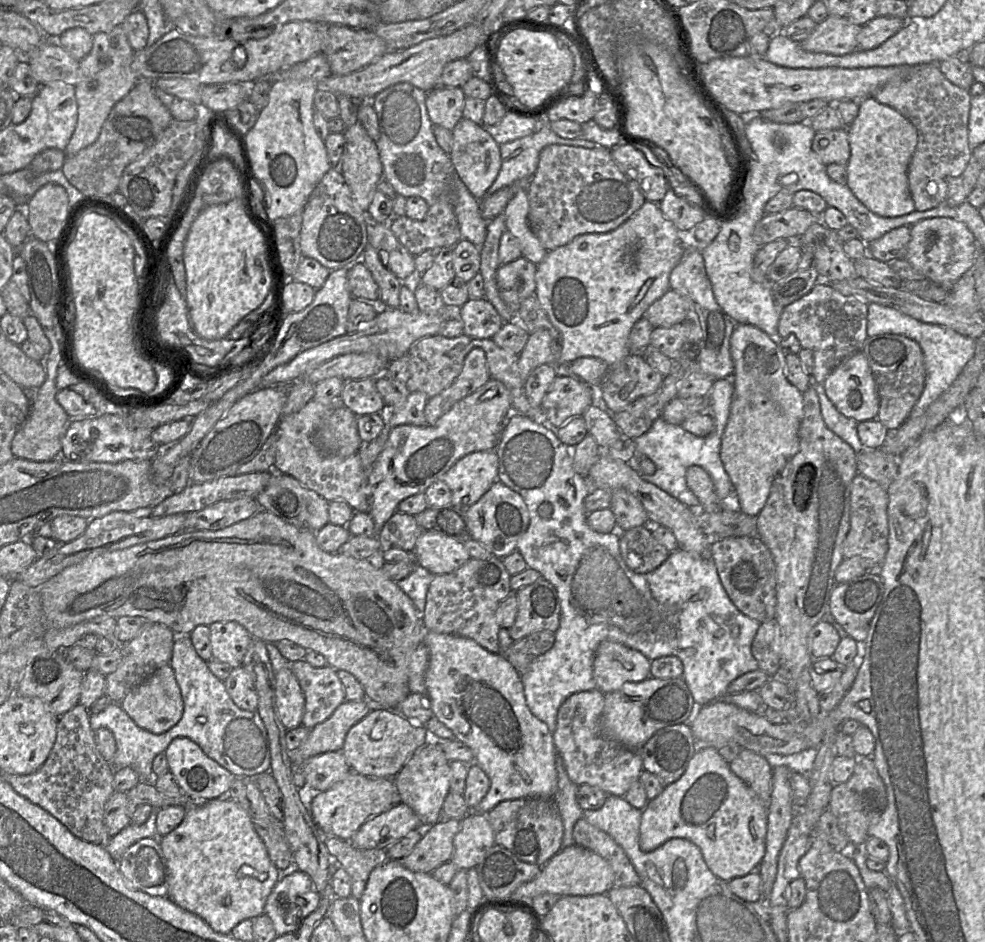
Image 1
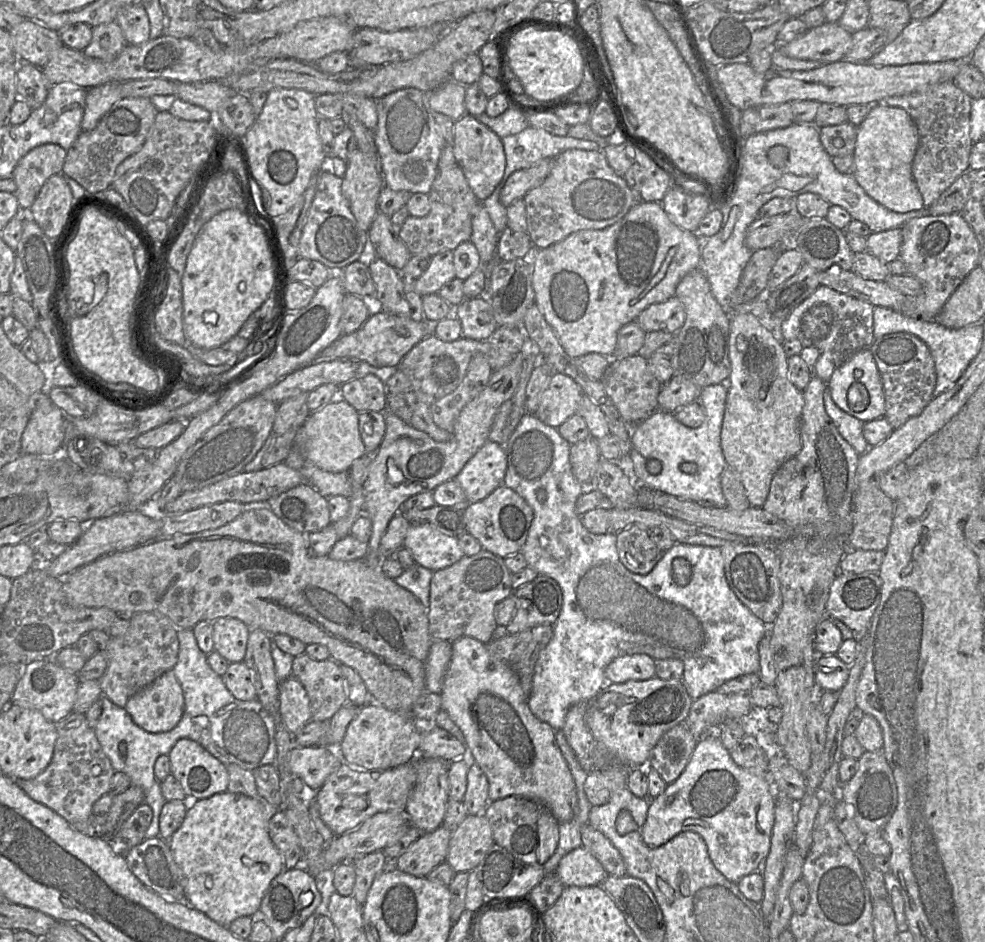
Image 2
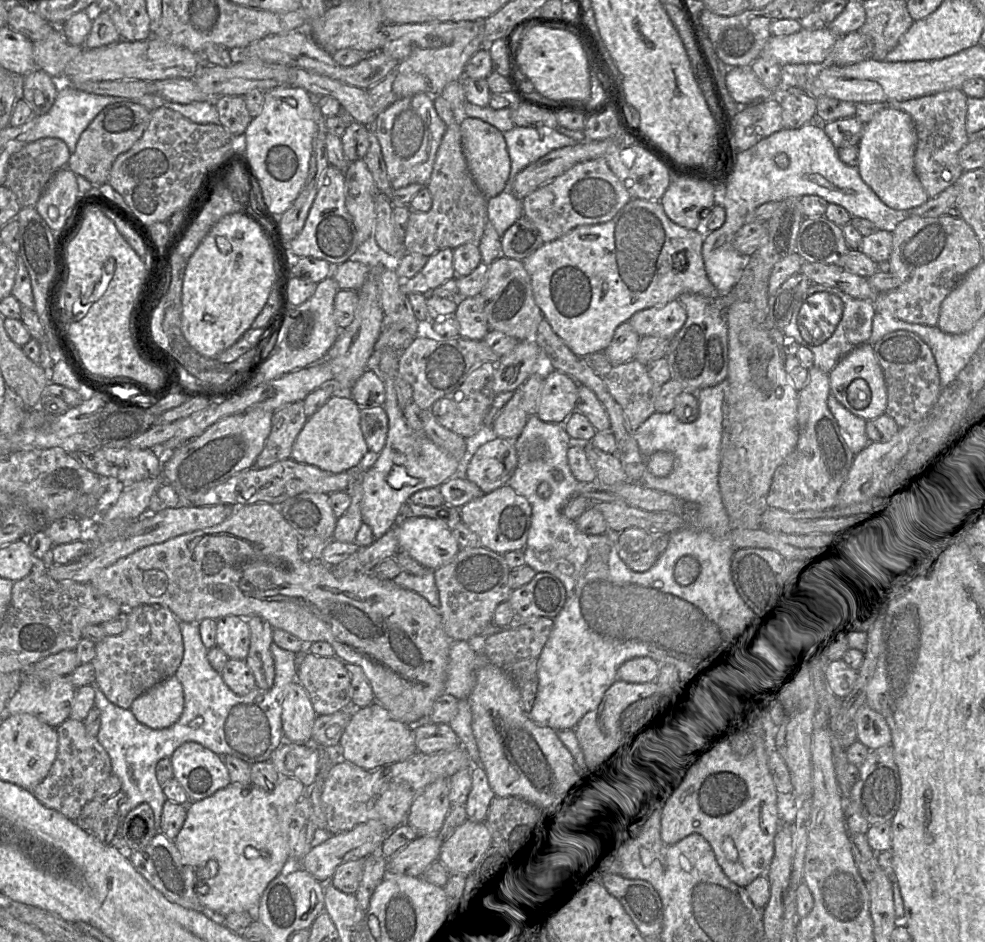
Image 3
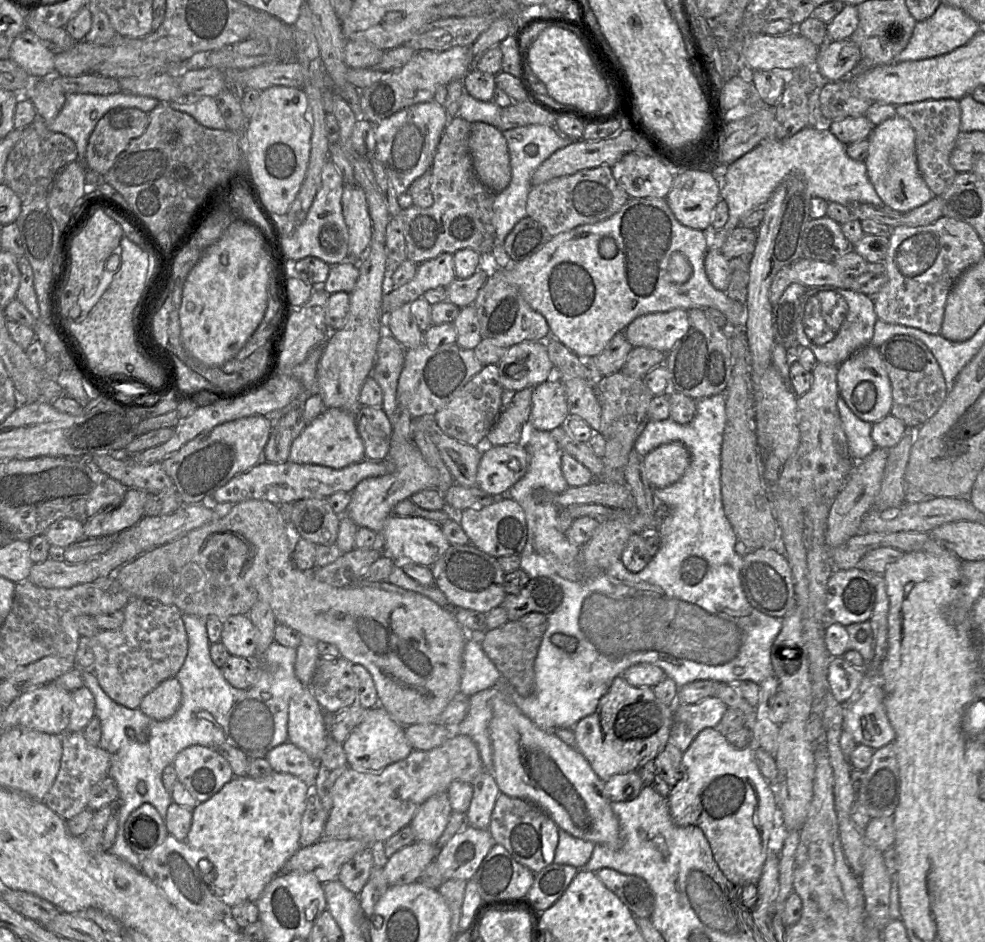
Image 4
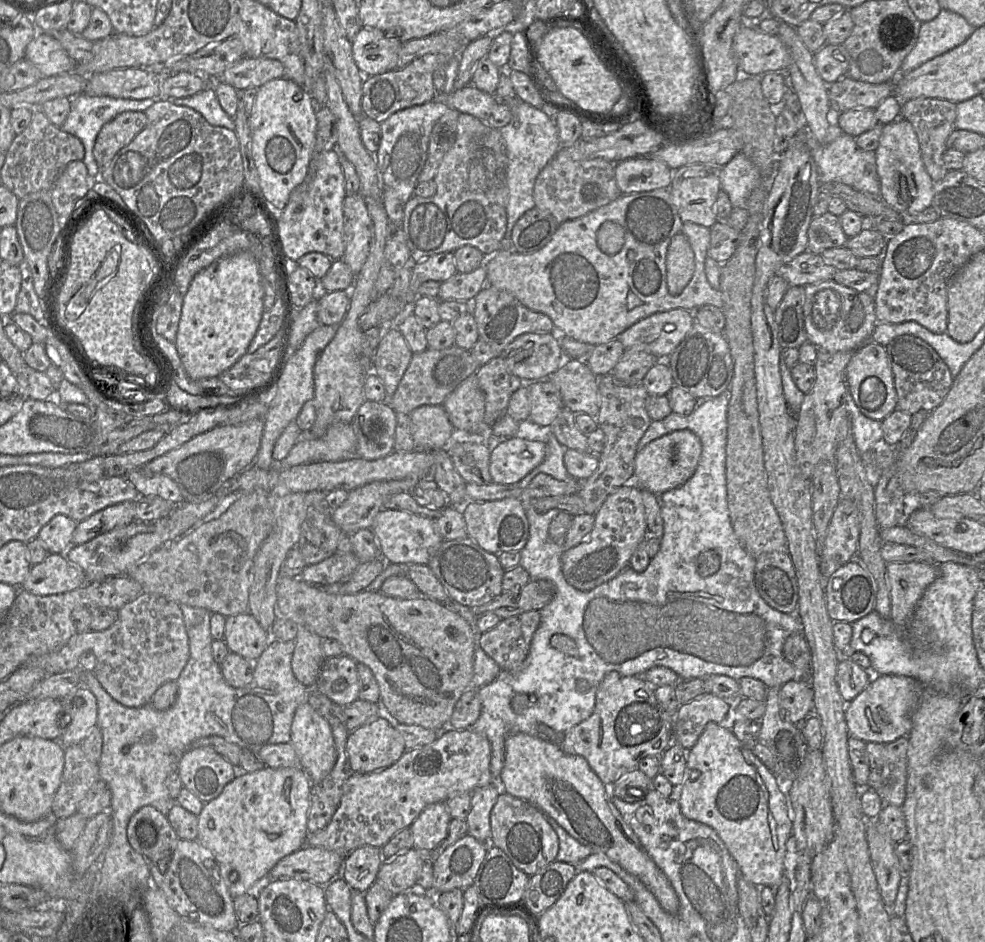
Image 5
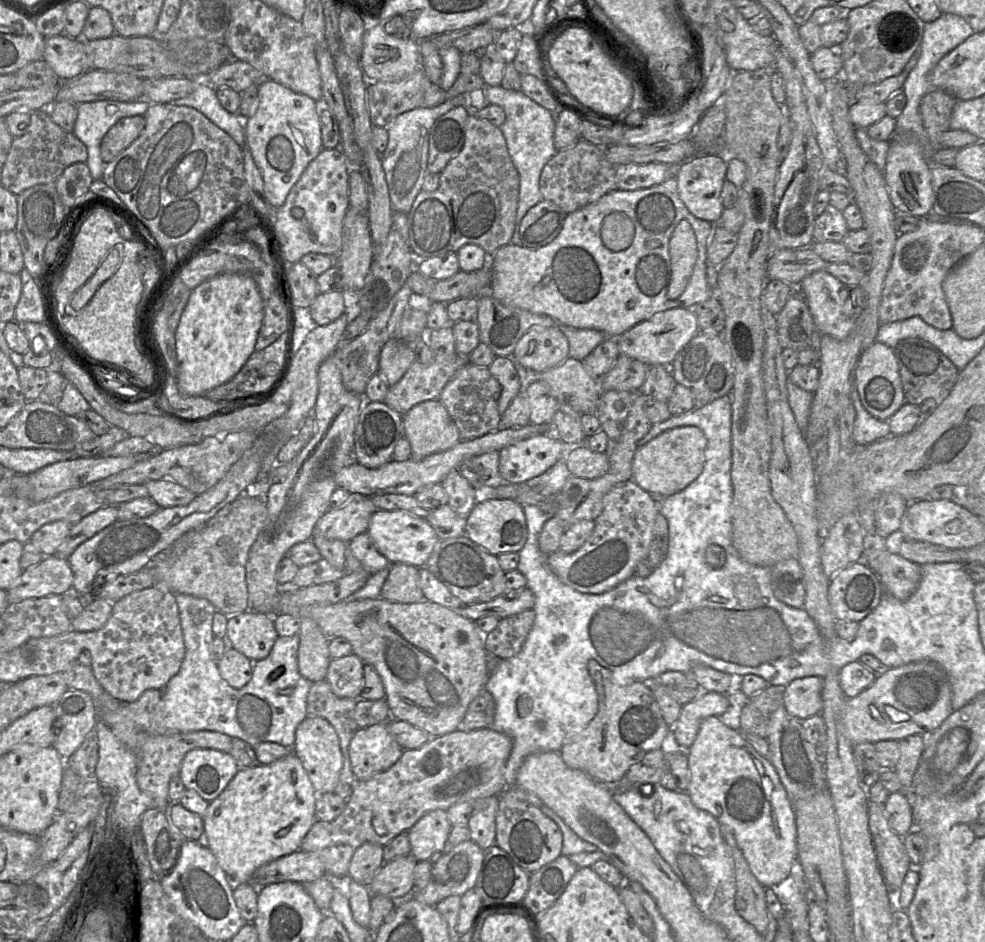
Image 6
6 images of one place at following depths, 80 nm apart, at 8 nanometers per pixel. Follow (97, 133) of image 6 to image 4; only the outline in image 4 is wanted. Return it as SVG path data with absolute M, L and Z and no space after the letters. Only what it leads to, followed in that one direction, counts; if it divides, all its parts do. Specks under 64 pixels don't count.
M119 92L109 95L94 94L67 94L65 103L53 121L45 121L48 130L64 134L69 137L76 145L78 158L76 161L84 163L86 147L89 137L96 124L108 111L117 107L137 108L145 113L151 112L160 102L152 97L138 96L127 92Z

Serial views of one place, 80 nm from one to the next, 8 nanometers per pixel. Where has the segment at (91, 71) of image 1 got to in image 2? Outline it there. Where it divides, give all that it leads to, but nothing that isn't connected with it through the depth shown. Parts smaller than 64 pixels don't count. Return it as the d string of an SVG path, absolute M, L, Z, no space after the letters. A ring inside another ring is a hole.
M116 21L92 27L92 40L83 50L86 56L111 61L127 45L122 29ZM108 82L87 89L85 109L81 122L82 132L93 130L110 108L122 99L122 82Z

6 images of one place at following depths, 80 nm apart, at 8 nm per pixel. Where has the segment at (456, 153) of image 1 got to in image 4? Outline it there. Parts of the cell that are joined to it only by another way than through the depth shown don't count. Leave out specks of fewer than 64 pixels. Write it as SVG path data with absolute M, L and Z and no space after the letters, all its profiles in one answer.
M473 122L469 149L478 179L491 192L502 192L512 176L508 145L503 133L493 125Z

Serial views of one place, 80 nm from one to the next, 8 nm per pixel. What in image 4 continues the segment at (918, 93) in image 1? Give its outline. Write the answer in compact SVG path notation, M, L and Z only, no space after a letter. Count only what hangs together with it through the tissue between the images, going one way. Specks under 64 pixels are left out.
M929 99L895 106L896 114L907 119L915 132L915 150L918 169L935 196L941 195L952 183L957 172L949 163L956 139L960 133L961 108L959 100Z

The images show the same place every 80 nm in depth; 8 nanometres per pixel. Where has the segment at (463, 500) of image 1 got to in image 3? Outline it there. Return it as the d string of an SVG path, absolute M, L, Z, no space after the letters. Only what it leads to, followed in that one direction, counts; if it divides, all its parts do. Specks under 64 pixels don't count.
M493 438L482 444L471 457L464 477L477 485L484 494L507 485L517 467L517 452L512 440Z

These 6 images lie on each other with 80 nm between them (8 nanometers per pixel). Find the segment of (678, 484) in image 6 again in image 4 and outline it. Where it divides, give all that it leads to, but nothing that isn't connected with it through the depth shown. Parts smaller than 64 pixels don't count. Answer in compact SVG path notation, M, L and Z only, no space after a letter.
M681 442L662 444L643 457L643 468L653 488L677 482L690 464L690 452Z

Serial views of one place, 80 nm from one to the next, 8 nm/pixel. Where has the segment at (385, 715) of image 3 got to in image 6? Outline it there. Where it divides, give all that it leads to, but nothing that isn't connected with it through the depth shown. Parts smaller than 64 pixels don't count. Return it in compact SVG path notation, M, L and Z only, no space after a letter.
M386 723L359 728L349 745L355 778L364 781L386 771L399 760L403 751L388 732Z

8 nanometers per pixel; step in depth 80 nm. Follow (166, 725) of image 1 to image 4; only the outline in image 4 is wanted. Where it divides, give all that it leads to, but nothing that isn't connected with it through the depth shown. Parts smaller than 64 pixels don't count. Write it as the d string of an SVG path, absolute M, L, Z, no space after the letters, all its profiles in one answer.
M171 677L142 699L139 710L155 721L165 721L177 712L181 700L181 685L175 677Z

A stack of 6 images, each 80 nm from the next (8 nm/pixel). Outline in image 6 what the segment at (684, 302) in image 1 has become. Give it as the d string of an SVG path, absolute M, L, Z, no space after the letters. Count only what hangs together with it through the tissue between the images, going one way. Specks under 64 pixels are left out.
M672 308L658 312L625 331L617 337L617 343L621 355L637 359L649 366L662 365L670 368L677 353L698 331L698 320L693 309Z

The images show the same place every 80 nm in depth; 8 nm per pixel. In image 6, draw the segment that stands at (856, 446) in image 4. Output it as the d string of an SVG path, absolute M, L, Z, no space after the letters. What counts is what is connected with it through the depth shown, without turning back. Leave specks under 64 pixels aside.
M855 386L850 399L856 412L852 434L855 445L867 445L892 435L888 421L879 420L866 411Z

